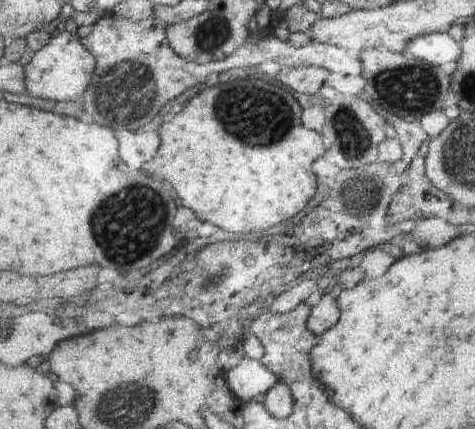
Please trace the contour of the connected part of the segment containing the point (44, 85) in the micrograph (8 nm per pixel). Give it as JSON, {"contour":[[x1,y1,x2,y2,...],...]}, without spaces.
{"contour":[[64,30,52,36,46,47,32,53,32,59,25,66,25,70,26,87,29,95,50,99,50,101,81,100,95,75,96,56,84,47,82,38]]}

